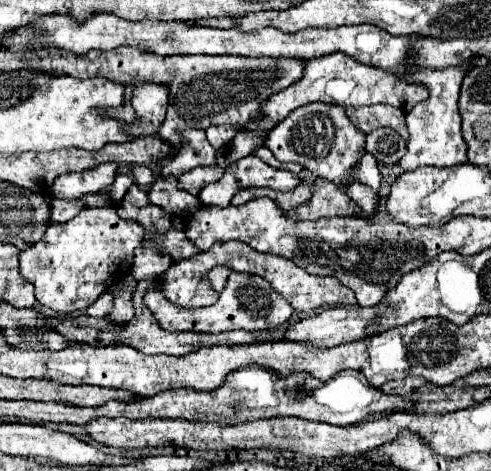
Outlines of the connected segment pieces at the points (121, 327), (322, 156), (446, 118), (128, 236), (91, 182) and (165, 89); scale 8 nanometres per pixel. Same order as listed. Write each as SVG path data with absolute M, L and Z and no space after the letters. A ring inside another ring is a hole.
M139 280L137 290L133 294L133 304L135 304L135 318L129 324L109 324L109 320L105 318L91 318L91 316L69 316L69 318L49 318L49 324L53 324L57 328L57 332L61 332L67 340L73 342L83 342L83 344L91 344L91 346L109 346L109 344L123 344L123 346L131 346L143 354L173 354L173 356L185 356L189 352L195 352L199 346L235 346L235 344L251 344L257 342L255 336L251 332L245 330L233 330L233 332L221 332L221 334L199 334L199 332L167 332L159 326L159 322L155 320L153 312L145 306L143 302L143 294L151 288L153 280Z
M311 102L311 104L295 108L281 124L277 124L269 132L265 146L273 152L273 156L277 160L297 162L303 168L307 168L313 176L331 180L337 186L345 186L345 194L353 202L357 202L357 206L365 214L375 214L377 204L379 204L379 194L361 182L347 182L351 176L351 170L359 164L361 156L365 154L365 134L357 132L357 128L353 128L351 120L347 120L347 116L345 116L343 106ZM329 120L333 126L331 140L329 140Z
M469 62L461 68L445 68L445 70L419 70L415 74L409 74L409 82L425 84L429 90L429 98L421 104L417 104L407 114L407 128L409 128L409 146L407 154L399 160L403 170L415 170L421 166L457 166L467 162L467 146L461 136L461 116L457 108L459 100L459 88L465 72L469 70Z
M85 208L65 224L51 224L43 238L19 252L19 274L35 286L35 298L59 314L91 306L105 290L125 280L133 266L133 250L145 240L145 228L123 220L115 208Z
M101 164L101 168L93 168L91 172L59 176L51 186L51 196L61 200L75 200L85 194L95 194L113 182L115 170L117 164Z
M137 80L131 104L139 124L127 124L125 132L131 136L159 136L159 126L165 120L169 104L169 86Z

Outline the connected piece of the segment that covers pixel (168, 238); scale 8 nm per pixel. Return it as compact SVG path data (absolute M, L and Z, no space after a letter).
M171 228L167 235L153 234L155 248L163 252L169 252L174 262L191 258L197 254L197 248L193 248L193 244L189 244L189 240L185 240L185 232Z

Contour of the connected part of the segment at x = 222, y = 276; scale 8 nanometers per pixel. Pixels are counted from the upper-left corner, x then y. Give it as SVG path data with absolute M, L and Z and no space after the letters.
M215 268L211 274L209 274L209 282L213 284L213 288L217 290L217 292L221 292L221 288L225 286L225 280L227 280L227 276L229 276L229 270L225 270L225 268Z

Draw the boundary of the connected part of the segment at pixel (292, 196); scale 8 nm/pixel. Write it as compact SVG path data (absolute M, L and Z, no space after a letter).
M301 180L301 184L295 186L293 190L285 192L285 194L271 190L271 198L273 198L273 194L275 194L275 202L277 202L283 210L293 210L293 208L297 208L297 206L301 206L301 204L307 204L307 202L311 200L313 186L311 186L309 182L305 182L305 180Z

